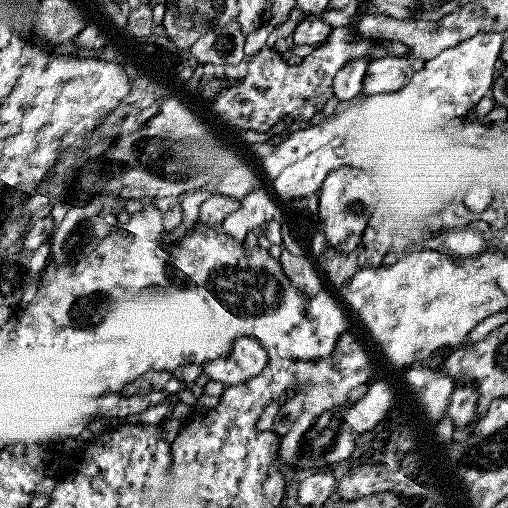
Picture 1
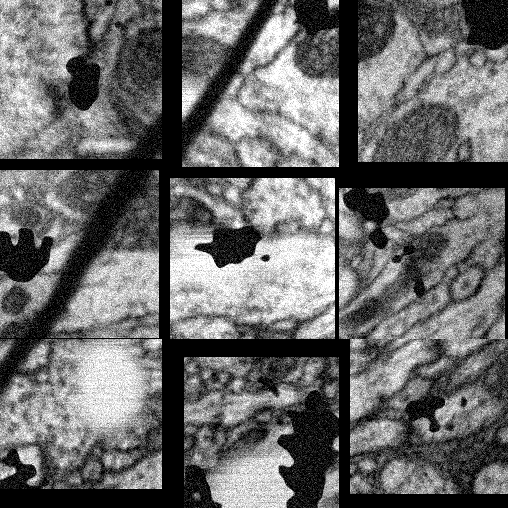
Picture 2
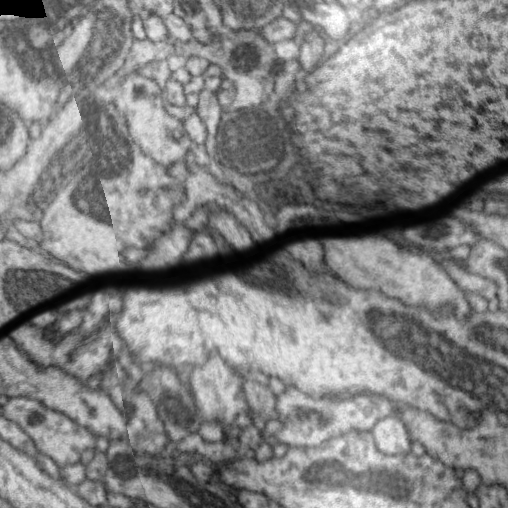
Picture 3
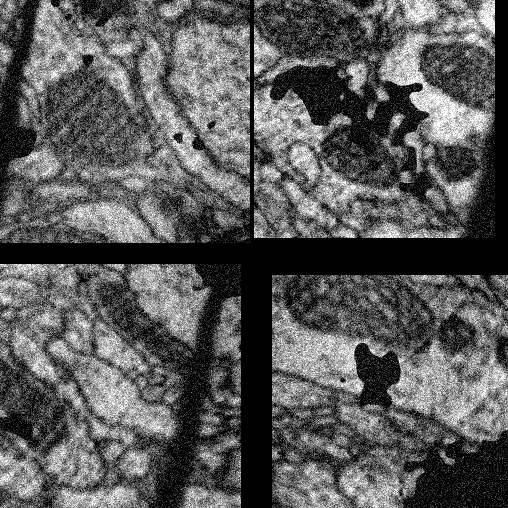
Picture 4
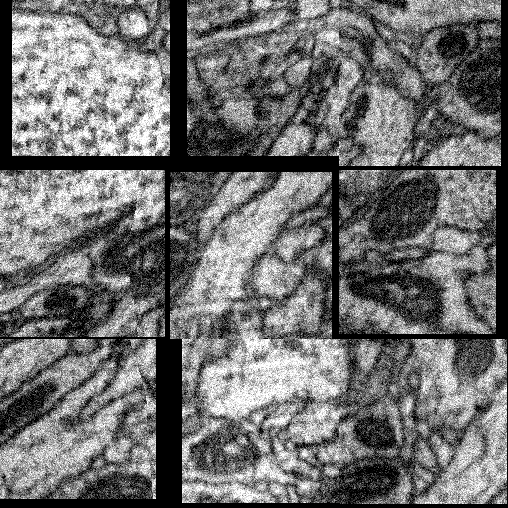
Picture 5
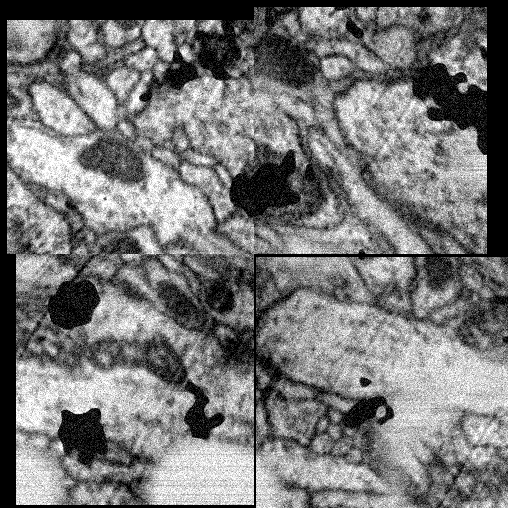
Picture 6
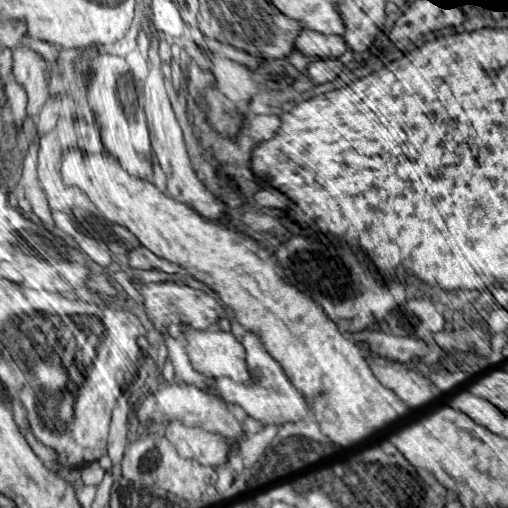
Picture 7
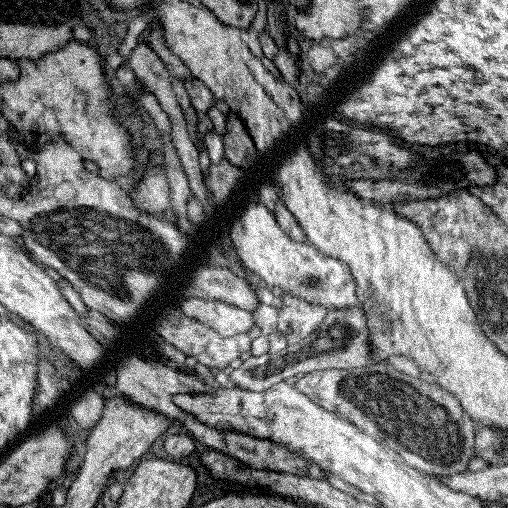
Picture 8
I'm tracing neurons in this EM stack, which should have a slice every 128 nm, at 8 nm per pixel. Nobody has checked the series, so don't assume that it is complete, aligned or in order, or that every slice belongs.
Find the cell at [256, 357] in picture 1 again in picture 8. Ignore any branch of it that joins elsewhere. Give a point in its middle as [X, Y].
[230, 322]

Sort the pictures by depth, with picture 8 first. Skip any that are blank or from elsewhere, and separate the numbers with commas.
8, 7, 5, 3, 2, 4, 6, 1

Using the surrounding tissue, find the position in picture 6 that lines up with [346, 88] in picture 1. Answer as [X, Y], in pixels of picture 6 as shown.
[110, 128]

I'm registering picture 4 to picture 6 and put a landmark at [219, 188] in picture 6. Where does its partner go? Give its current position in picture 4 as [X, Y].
[31, 115]

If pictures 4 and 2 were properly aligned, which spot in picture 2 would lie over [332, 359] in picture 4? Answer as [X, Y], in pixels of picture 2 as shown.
[154, 285]

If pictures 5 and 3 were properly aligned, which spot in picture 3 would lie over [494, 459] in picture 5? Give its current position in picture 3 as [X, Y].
[15, 486]

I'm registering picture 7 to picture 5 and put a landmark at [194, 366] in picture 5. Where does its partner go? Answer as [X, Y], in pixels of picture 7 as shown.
[338, 386]

